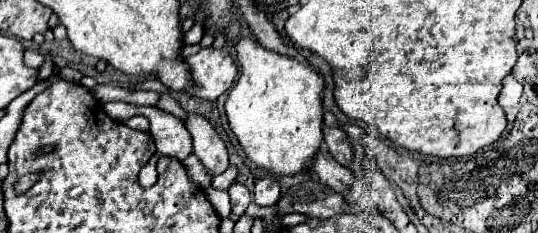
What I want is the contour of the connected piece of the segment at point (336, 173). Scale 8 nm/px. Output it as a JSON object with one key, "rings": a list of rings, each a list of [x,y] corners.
{"rings":[[[321,146],[319,154],[313,160],[313,170],[319,174],[321,182],[327,184],[331,190],[335,190],[341,196],[347,196],[347,190],[355,182],[355,174],[349,168],[343,168],[339,162],[335,162],[329,156],[327,146]]]}

